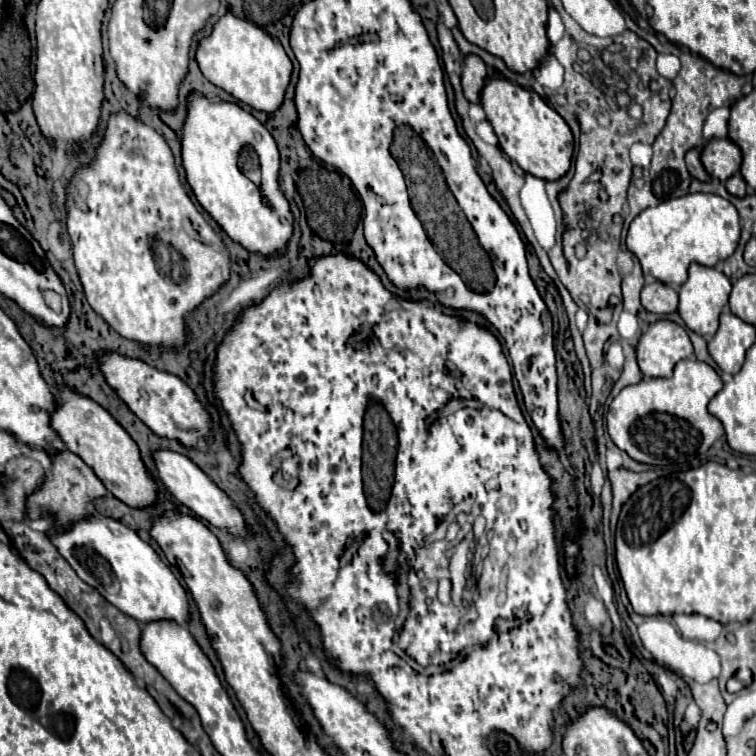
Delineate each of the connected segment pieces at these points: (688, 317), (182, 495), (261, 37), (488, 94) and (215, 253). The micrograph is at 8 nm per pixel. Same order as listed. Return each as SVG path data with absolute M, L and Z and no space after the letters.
M694 262L688 268L688 280L680 288L678 314L682 316L684 324L692 332L696 332L700 336L706 336L706 338L712 338L716 334L716 330L718 330L718 324L720 324L718 318L720 318L722 308L728 304L730 292L732 292L732 282L730 282L730 278L724 272Z
M156 450L152 454L152 460L156 464L158 470L158 478L160 482L166 486L166 490L184 506L188 506L198 518L210 522L216 528L226 528L230 530L234 536L242 536L246 534L244 530L244 518L242 514L234 508L232 500L184 454L172 452L172 450Z
M226 12L214 26L210 36L202 38L196 50L196 60L202 74L236 100L252 106L254 110L274 112L284 100L286 86L292 74L292 62L282 44L272 40L260 26L246 22L232 12Z
M488 78L480 94L480 104L500 140L500 148L526 174L554 182L568 172L574 150L572 132L564 118L554 108L550 108L534 90L524 90L522 86L510 84L502 78Z
M126 110L112 112L96 158L78 168L66 186L66 214L74 266L92 310L128 340L160 346L184 344L186 314L228 280L230 260L226 246L180 184L172 150L162 134Z

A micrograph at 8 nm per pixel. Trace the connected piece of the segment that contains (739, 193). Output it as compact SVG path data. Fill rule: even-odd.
M734 174L730 180L726 180L726 190L736 198L746 198L746 182L740 174Z

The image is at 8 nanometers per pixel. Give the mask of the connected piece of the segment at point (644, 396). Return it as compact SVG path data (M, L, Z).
M696 358L680 360L674 368L672 378L642 378L634 386L626 386L610 404L606 422L608 422L608 434L614 440L614 444L628 452L630 458L654 466L666 466L666 464L690 464L696 456L706 454L708 448L724 436L722 422L708 412L710 398L722 390L722 380L716 374L714 368L710 368L706 362L700 362Z

